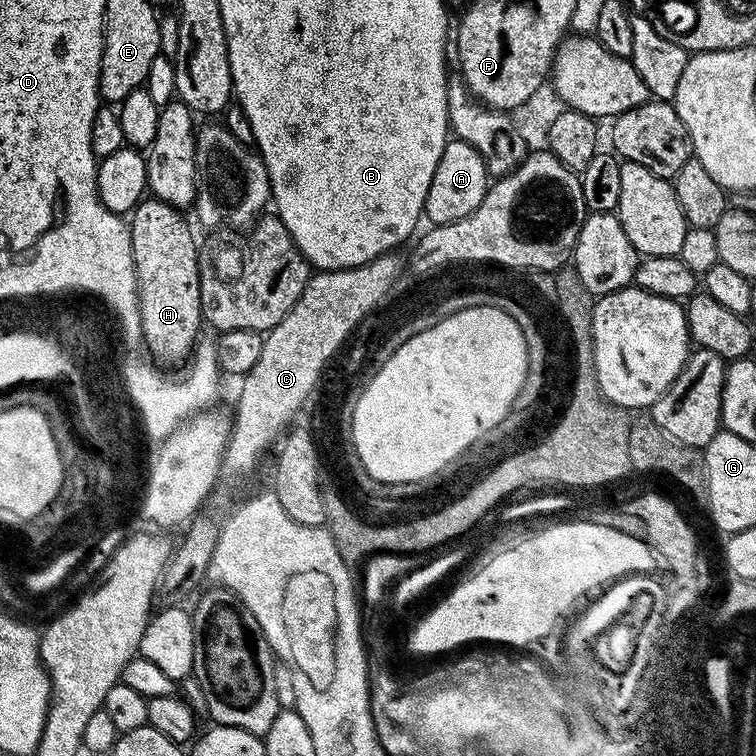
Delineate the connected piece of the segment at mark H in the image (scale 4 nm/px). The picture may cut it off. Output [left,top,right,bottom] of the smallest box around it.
[130,198,202,364]

